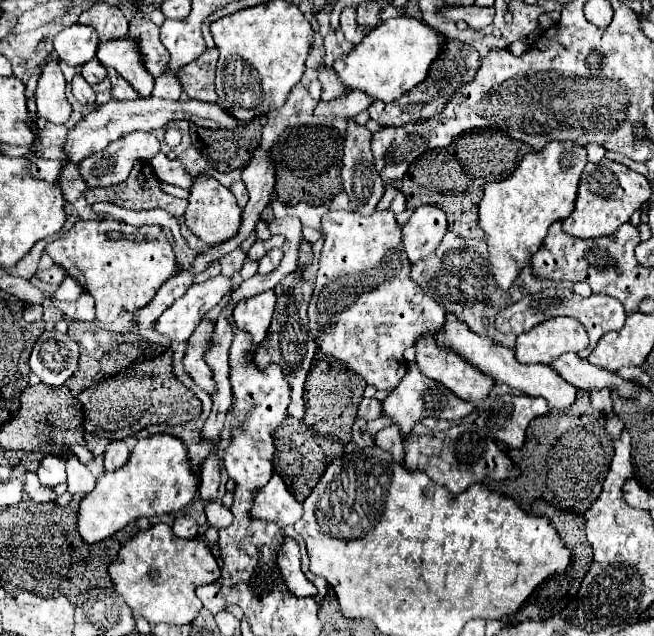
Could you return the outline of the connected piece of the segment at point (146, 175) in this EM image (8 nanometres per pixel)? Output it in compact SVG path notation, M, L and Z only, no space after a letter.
M136 161L130 177L112 187L96 187L86 191L86 201L90 205L98 201L108 201L126 209L142 211L142 209L164 209L170 215L184 215L188 201L186 199L176 199L172 195L166 195L160 189L160 183L152 171L152 167L146 161Z

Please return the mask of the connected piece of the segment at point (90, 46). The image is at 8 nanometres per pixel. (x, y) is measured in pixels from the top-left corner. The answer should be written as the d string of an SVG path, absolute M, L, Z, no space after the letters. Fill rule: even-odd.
M74 23L54 37L54 51L71 66L82 66L96 56L98 33L86 25Z

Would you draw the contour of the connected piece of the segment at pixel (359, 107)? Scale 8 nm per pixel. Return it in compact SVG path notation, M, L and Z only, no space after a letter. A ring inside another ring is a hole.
M348 91L342 99L336 101L322 101L318 105L318 113L326 113L326 115L340 115L342 119L346 117L356 117L360 111L364 111L366 107L370 107L370 95L366 95L364 91Z

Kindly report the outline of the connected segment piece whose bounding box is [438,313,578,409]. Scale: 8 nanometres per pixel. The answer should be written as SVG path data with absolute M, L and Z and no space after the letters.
M452 313L446 315L446 323L444 325L446 327L438 335L438 343L442 343L442 347L458 351L462 357L466 357L472 365L476 365L480 371L484 371L492 379L496 379L500 383L506 383L508 387L518 389L518 391L522 391L522 393L526 393L530 397L544 397L548 401L550 409L566 409L566 407L570 407L576 401L578 389L574 385L566 383L548 365L522 365L522 363L518 363L518 359L516 359L516 355L514 355L512 349L496 345L488 337L476 335L474 331L468 329L468 325L460 317L456 317Z

